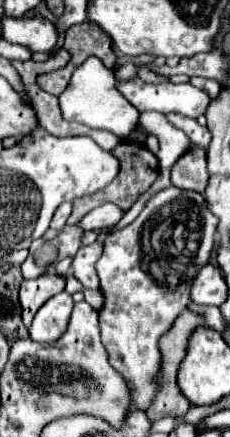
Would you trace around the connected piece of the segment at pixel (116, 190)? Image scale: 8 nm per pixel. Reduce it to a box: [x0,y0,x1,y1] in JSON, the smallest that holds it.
[69,140,159,222]

